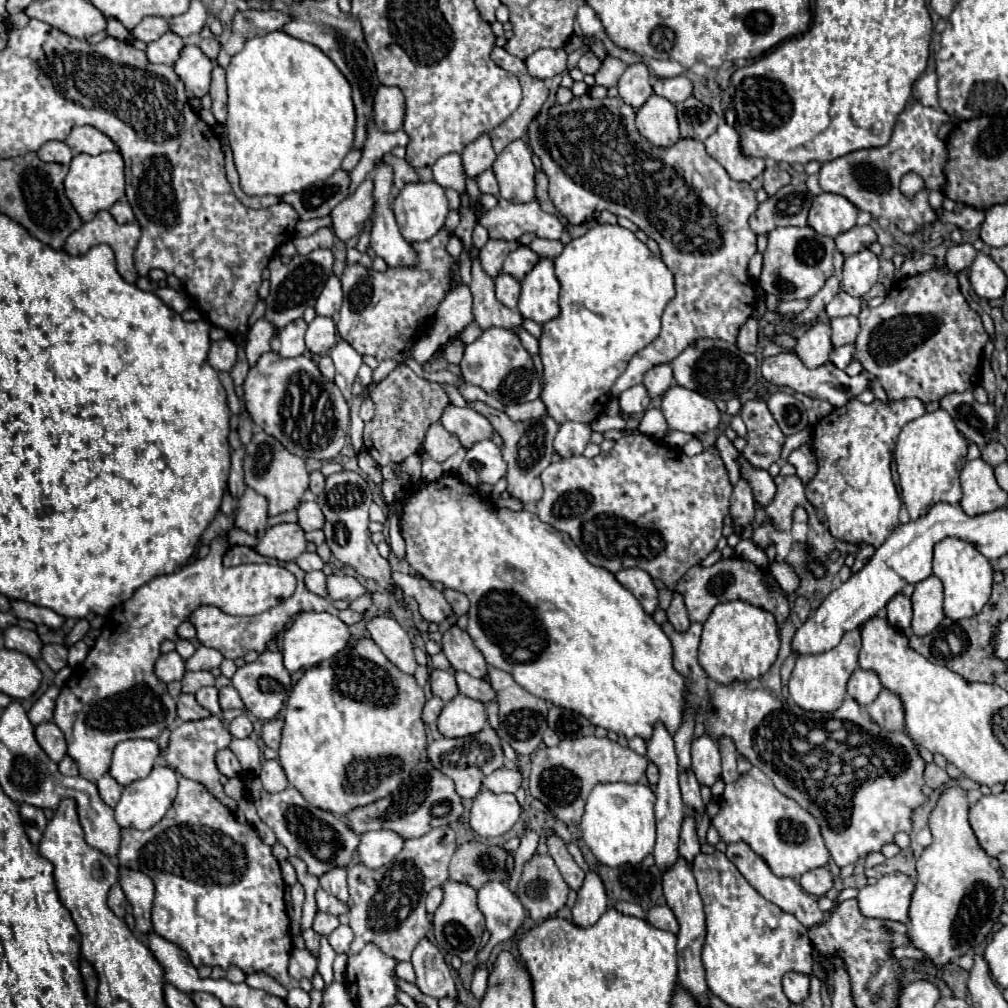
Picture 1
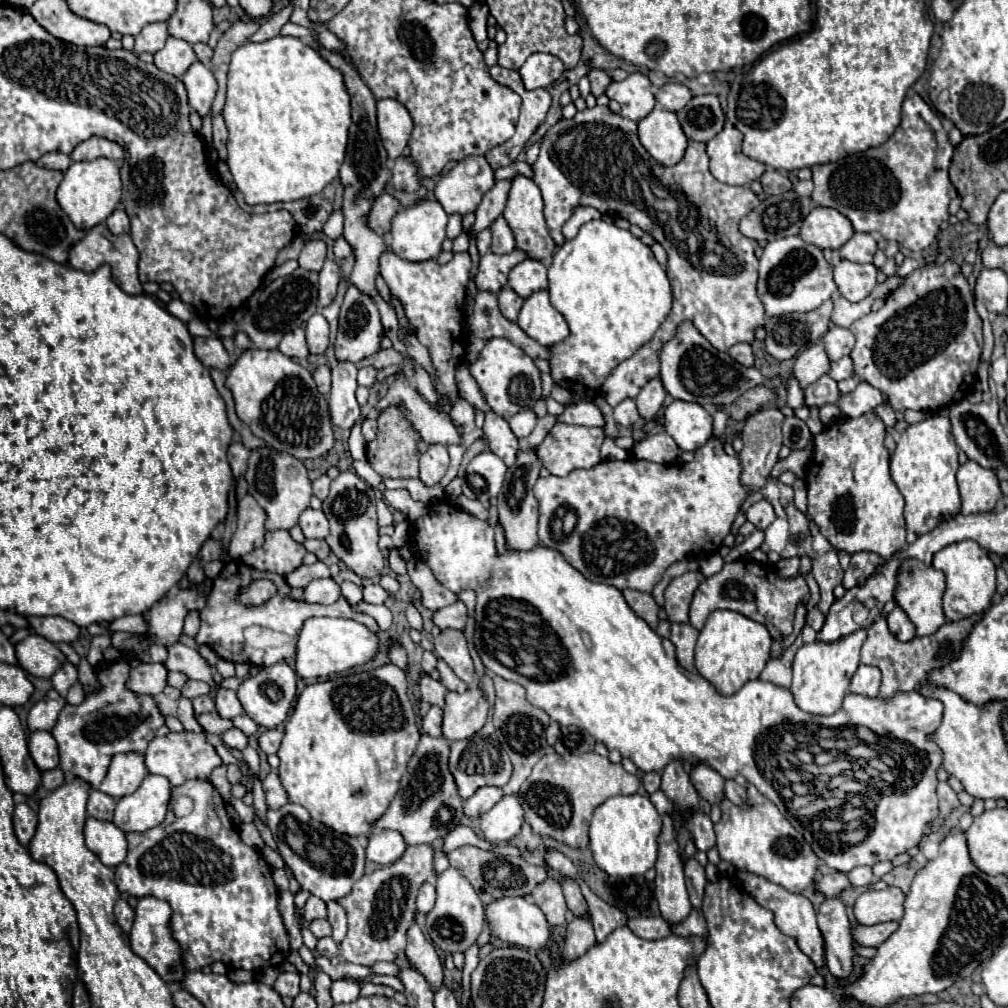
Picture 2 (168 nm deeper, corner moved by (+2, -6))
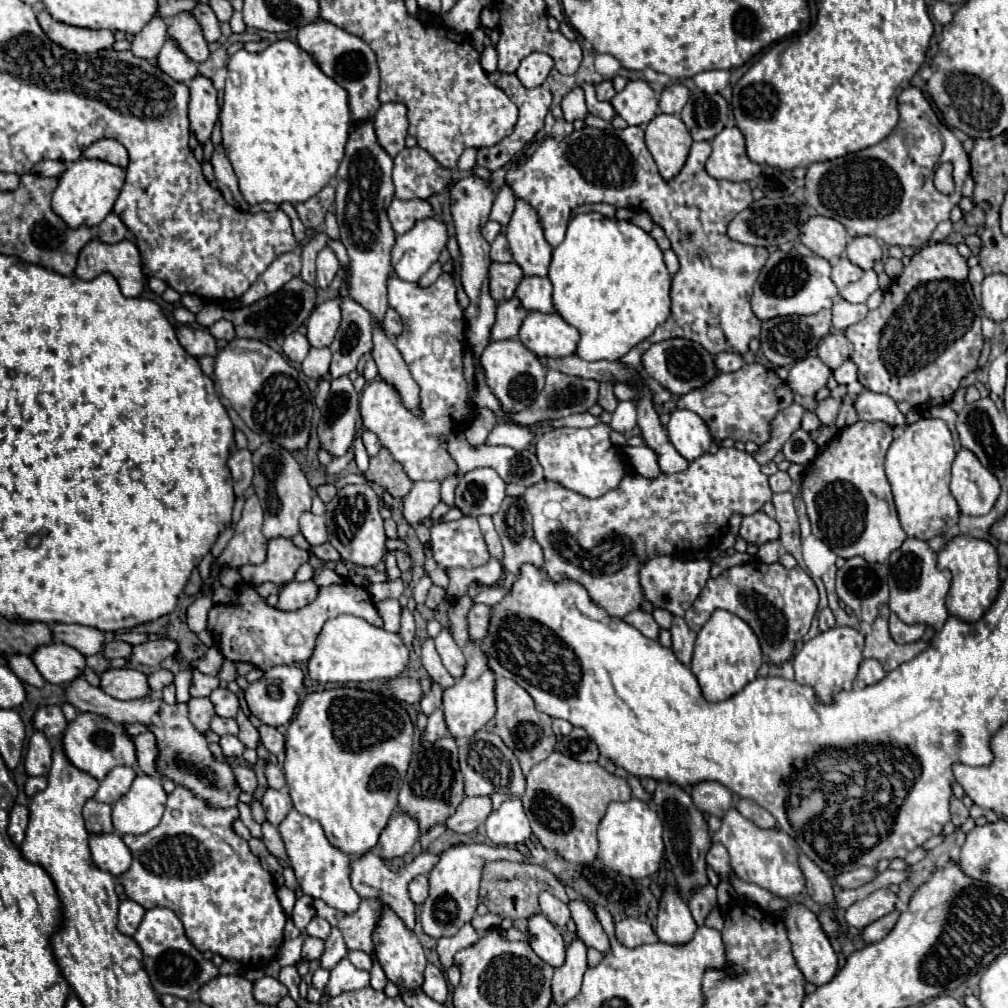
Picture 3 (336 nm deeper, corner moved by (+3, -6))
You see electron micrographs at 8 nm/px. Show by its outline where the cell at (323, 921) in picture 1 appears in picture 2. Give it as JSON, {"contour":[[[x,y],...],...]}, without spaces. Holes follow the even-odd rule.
{"contour":[[[315,919],[311,921],[311,933],[319,939],[319,937],[325,937],[325,935],[331,935],[331,925],[327,919]]]}

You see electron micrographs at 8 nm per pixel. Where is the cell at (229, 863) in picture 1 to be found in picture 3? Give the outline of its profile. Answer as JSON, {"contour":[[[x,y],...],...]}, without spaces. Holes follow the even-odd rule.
{"contour":[[[176,787],[168,795],[166,811],[160,825],[146,835],[122,835],[122,841],[132,853],[130,869],[120,877],[126,895],[144,909],[166,907],[178,915],[186,929],[186,937],[198,951],[214,951],[224,959],[242,965],[266,965],[274,959],[282,943],[286,913],[276,897],[272,875],[260,865],[260,859],[250,851],[248,841],[238,837],[232,823],[238,819],[238,809],[210,809],[202,799],[196,799],[188,789]]]}

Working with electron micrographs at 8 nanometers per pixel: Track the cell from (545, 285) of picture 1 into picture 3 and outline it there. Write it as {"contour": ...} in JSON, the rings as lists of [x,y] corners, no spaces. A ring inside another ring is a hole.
{"contour":[[[530,311],[520,327],[520,341],[538,357],[550,357],[550,359],[560,359],[560,357],[568,357],[576,353],[576,345],[578,345],[580,333],[568,325],[558,313],[538,313],[538,311]]]}

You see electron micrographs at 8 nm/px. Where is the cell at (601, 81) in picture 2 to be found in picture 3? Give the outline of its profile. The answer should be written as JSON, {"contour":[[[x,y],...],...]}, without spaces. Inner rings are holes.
{"contour":[[[604,81],[604,83],[596,85],[596,97],[598,97],[600,101],[612,101],[614,95],[616,95],[616,91],[614,91],[614,87],[612,87],[610,81]]]}

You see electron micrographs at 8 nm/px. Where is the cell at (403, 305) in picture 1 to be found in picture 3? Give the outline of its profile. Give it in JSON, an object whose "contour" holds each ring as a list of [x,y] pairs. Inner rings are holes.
{"contour":[[[346,297],[342,303],[340,329],[330,345],[330,375],[334,379],[354,371],[360,357],[372,349],[372,329],[372,315],[352,297]]]}

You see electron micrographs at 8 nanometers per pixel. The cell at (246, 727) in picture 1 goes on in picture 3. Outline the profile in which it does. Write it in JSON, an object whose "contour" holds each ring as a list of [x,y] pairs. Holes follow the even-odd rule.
{"contour":[[[224,735],[224,737],[220,737],[220,747],[222,747],[222,753],[226,755],[226,757],[242,757],[242,753],[244,753],[244,745],[240,743],[240,739],[238,737],[234,737],[234,735]]]}

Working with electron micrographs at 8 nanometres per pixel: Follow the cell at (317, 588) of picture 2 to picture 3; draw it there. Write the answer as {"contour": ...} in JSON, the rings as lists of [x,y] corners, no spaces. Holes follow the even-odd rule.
{"contour":[[[290,581],[288,585],[282,587],[276,609],[280,609],[280,611],[302,609],[304,605],[308,605],[316,599],[316,593],[318,593],[318,585],[314,581],[306,581],[306,583]]]}

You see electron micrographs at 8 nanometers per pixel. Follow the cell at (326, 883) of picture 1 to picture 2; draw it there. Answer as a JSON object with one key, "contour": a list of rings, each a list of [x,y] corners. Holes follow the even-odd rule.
{"contour":[[[329,901],[327,903],[327,909],[329,909],[329,923],[333,927],[333,939],[337,943],[341,943],[343,937],[345,937],[345,931],[347,931],[347,915],[345,915],[345,909],[341,907],[339,901]]]}

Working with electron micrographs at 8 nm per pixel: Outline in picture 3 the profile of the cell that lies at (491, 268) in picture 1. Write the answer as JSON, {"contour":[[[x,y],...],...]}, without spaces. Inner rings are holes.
{"contour":[[[492,263],[490,265],[490,295],[496,303],[508,301],[522,279],[522,269],[512,263]]]}

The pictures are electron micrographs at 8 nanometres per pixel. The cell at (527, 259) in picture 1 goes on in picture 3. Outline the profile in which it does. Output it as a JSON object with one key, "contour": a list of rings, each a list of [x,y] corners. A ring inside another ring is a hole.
{"contour":[[[524,277],[516,291],[526,311],[554,313],[552,305],[552,283],[548,277]]]}

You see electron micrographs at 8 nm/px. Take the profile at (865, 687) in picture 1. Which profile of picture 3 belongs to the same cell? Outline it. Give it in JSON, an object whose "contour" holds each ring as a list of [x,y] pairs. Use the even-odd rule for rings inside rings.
{"contour":[[[864,659],[860,663],[860,671],[856,675],[856,685],[858,687],[868,687],[868,685],[878,683],[884,677],[886,677],[886,671],[884,671],[884,667],[882,667],[880,661],[876,661],[876,659]]]}

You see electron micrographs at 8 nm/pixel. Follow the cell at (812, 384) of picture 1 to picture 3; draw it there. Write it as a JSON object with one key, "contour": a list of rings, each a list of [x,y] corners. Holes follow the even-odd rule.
{"contour":[[[864,389],[858,395],[854,407],[856,407],[858,417],[862,421],[882,421],[882,423],[888,423],[894,429],[908,427],[906,415],[900,413],[896,401],[892,397],[888,397],[888,395]]]}

